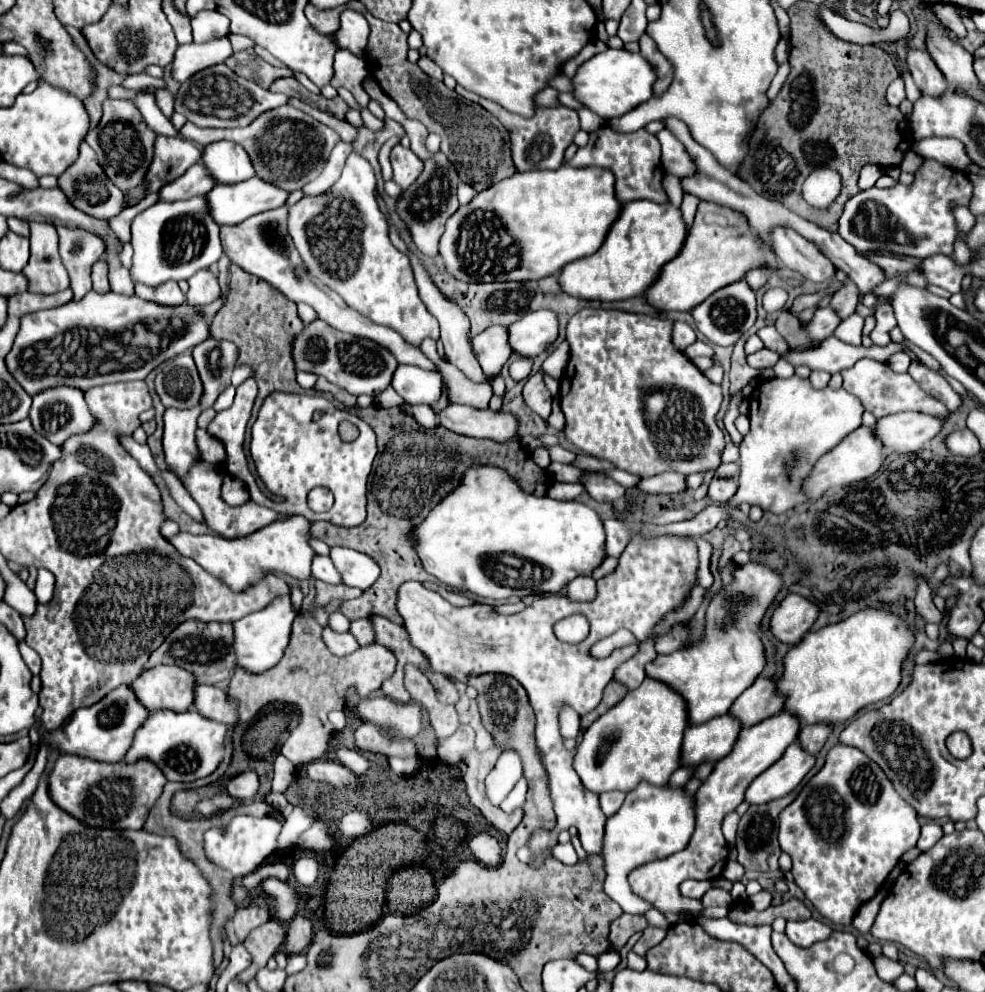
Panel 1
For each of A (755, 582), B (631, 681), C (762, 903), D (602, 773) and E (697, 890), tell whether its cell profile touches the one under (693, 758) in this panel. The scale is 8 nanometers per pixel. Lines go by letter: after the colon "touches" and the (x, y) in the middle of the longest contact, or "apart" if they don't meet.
A: touches (708, 719)
B: apart
C: apart
D: touches (681, 744)
E: apart

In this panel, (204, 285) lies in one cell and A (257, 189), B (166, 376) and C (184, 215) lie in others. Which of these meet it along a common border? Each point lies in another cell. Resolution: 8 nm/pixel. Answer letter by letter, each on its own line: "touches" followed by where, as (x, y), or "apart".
A: apart
B: apart
C: touches (198, 270)

